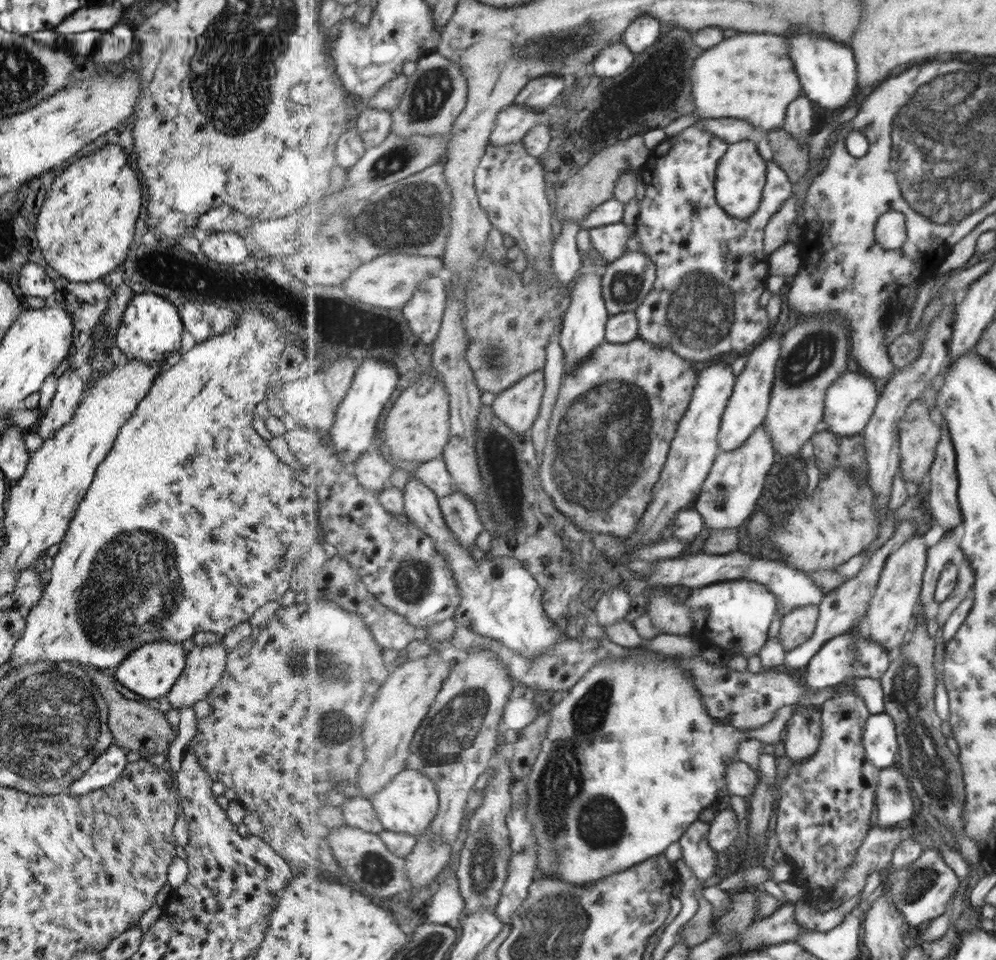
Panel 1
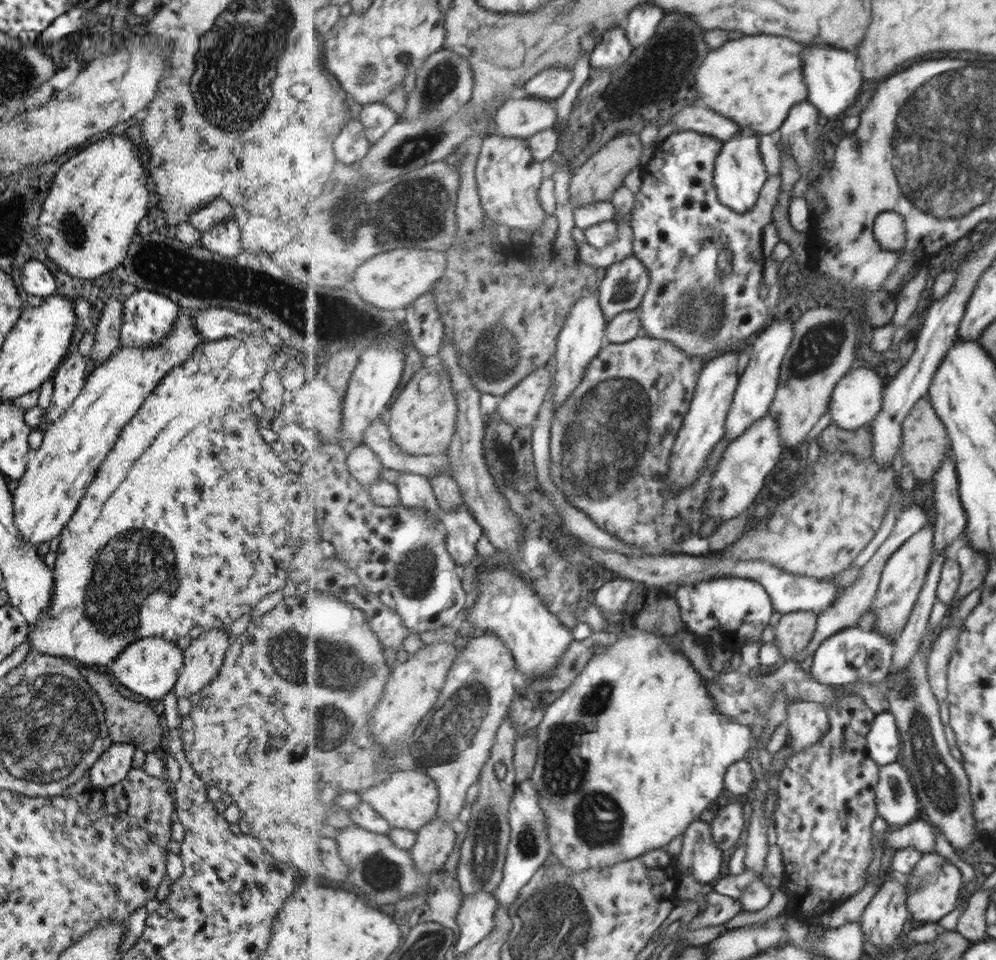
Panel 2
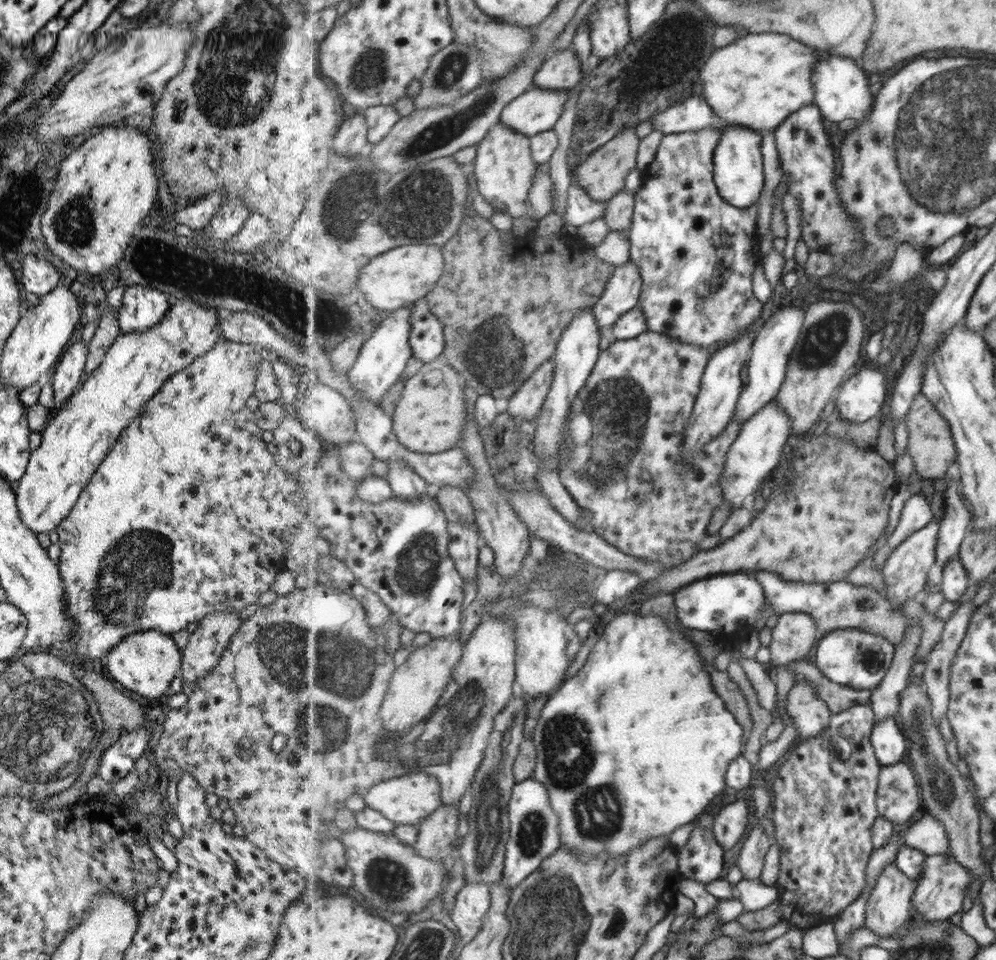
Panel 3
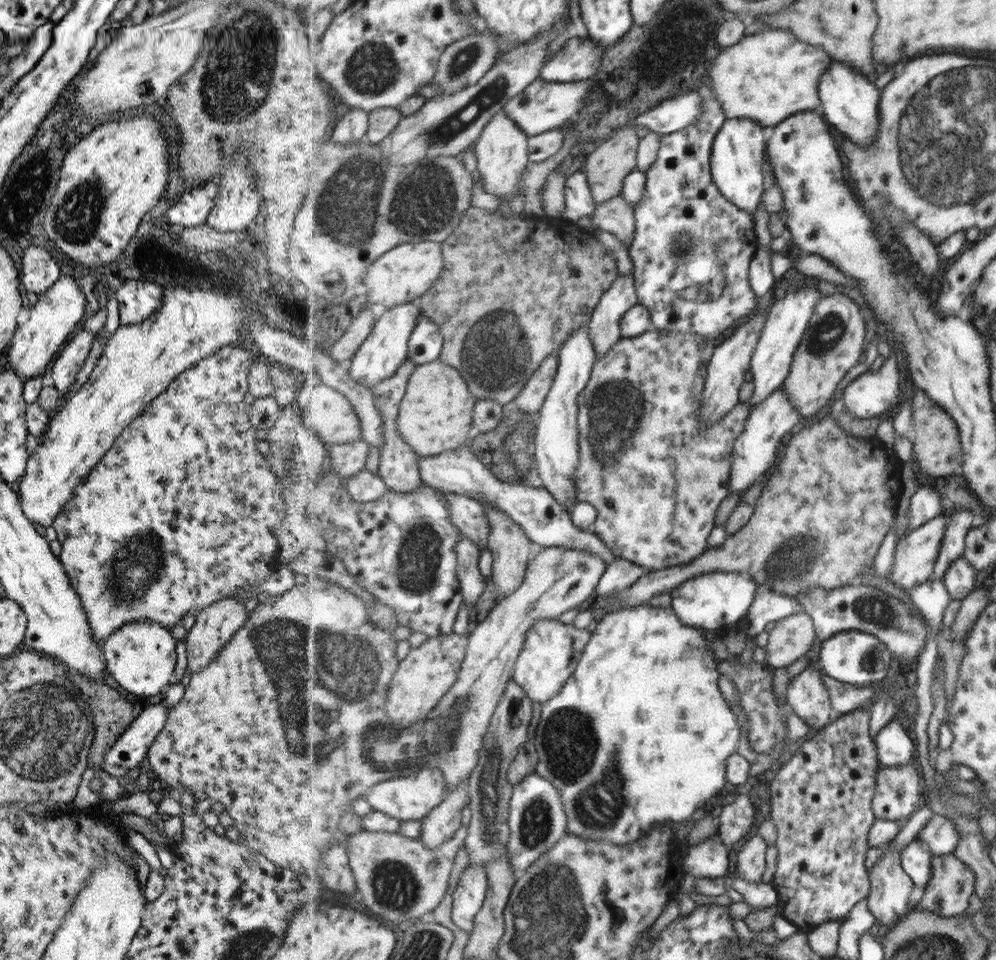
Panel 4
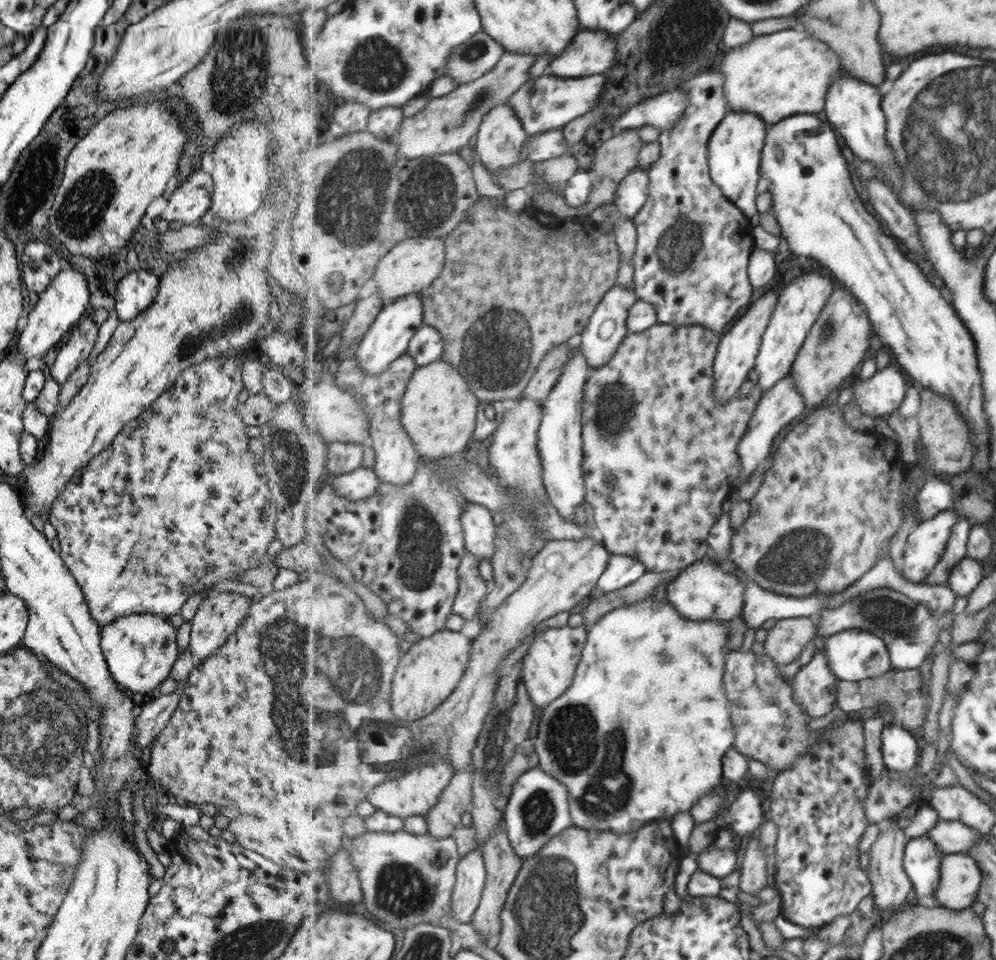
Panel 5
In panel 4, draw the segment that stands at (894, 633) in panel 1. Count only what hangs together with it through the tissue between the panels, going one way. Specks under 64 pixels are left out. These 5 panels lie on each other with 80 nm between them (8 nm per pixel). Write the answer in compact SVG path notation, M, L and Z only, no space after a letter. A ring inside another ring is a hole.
M941 514L937 518L927 522L921 528L910 532L909 536L901 539L898 543L894 556L894 565L892 568L891 580L902 588L908 594L911 594L915 588L922 585L924 582L933 580L935 574L936 562L942 550L943 539L950 524L950 517Z

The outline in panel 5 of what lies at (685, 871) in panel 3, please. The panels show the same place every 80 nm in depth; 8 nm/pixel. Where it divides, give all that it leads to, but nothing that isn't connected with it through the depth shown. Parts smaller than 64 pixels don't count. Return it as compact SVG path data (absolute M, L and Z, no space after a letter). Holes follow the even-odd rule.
M714 843L703 852L699 852L697 860L702 871L711 876L717 876L719 879L725 879L733 874L739 864L737 849L716 848Z

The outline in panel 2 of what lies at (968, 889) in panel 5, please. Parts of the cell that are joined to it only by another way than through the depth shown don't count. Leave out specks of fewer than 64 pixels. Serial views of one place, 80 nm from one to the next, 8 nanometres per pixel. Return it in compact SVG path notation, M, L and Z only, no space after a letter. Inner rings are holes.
M933 852L924 853L922 860L909 876L901 875L907 886L907 910L911 914L913 926L922 925L926 922L937 922L957 910L957 904L961 902L959 894L963 893L964 883L961 870L951 864L941 854Z

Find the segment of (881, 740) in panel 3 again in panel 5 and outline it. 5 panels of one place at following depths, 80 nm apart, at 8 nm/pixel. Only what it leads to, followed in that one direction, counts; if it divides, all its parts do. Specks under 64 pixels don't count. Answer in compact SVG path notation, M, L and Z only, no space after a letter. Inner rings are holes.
M888 723L882 732L882 751L888 770L909 772L917 766L921 744L911 731Z

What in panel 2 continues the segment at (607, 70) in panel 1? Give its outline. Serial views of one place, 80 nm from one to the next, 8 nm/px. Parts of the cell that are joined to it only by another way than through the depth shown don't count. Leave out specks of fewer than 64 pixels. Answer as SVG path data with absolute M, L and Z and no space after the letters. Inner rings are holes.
M626 26L608 28L590 56L590 65L597 69L615 69L625 66L634 52L634 46L627 36Z

